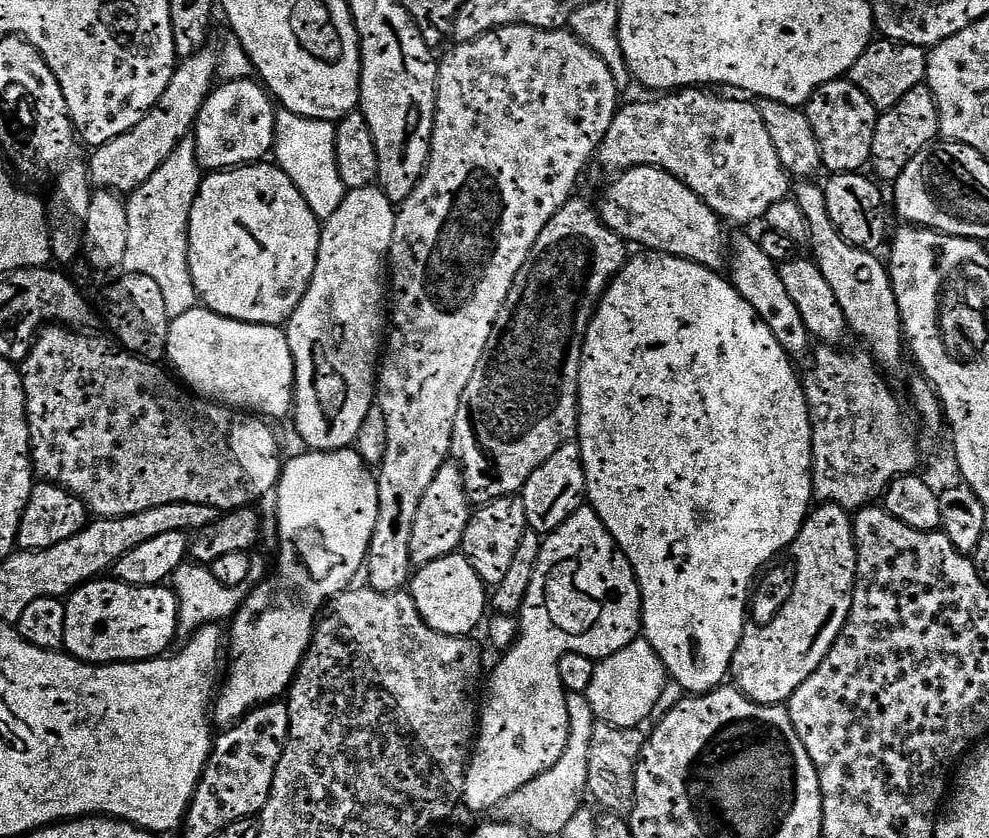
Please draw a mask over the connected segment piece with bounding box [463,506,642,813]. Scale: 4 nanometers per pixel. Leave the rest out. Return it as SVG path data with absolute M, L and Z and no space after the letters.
M590 506L578 511L558 530L543 537L541 553L533 570L529 592L519 621L519 634L513 645L501 656L486 682L486 697L481 703L473 768L464 788L465 808L491 813L497 805L521 790L532 779L550 771L562 758L570 738L568 693L560 678L560 660L564 655L578 654L591 658L612 656L630 646L642 632L640 584L623 552Z

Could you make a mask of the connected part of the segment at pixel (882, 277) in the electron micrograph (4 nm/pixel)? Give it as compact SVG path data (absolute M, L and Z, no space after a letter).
M797 183L794 199L802 214L806 214L811 259L822 270L822 278L830 282L830 290L834 290L834 298L838 298L838 306L842 306L842 314L849 329L860 335L861 342L865 344L861 345L885 373L894 371L899 366L900 359L906 356L906 341L904 329L900 327L900 311L892 289L892 278L885 261L883 264L877 253L855 248L846 242L846 238L842 238L842 234L838 234L834 222L830 222L830 210L826 210L826 194L819 183Z

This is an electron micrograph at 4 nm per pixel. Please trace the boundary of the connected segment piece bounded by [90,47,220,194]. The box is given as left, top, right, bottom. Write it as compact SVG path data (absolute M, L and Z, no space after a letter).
M202 48L185 55L188 56L185 60L183 57L183 67L185 64L192 68L192 76L183 76L183 71L177 70L160 101L144 113L142 122L138 122L134 130L114 138L91 153L90 171L97 189L111 190L117 194L135 192L138 186L150 178L150 174L154 174L154 170L158 170L158 166L162 166L162 162L166 162L166 158L170 158L170 154L183 140L189 139L202 106L212 95L220 67L219 55L213 49L211 52L208 48Z

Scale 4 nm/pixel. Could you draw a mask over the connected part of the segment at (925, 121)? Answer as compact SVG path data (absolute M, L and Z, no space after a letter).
M927 83L919 84L914 90L910 90L910 94L906 94L906 98L899 100L893 108L879 113L874 130L874 146L870 161L870 168L875 179L880 182L897 180L902 174L902 170L906 170L908 163L939 136L940 115L936 99Z

